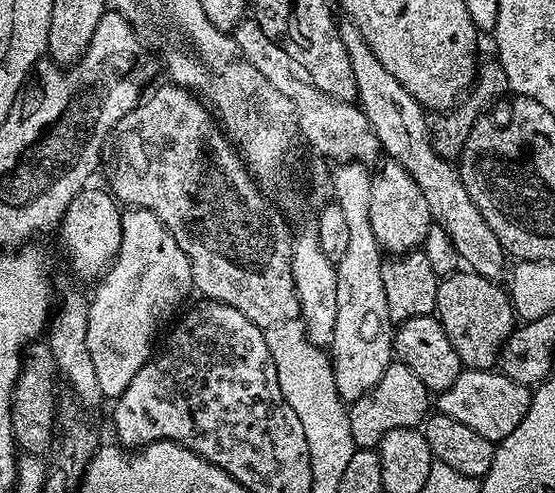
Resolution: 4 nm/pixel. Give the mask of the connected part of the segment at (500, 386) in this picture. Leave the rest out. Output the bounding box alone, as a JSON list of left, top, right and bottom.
[436,368,532,442]

